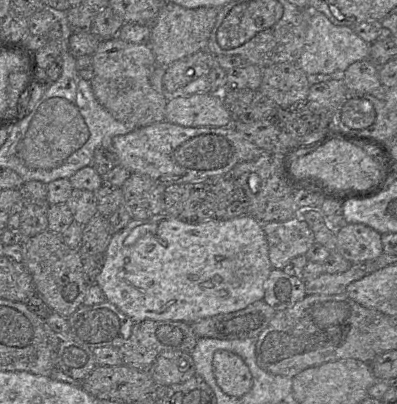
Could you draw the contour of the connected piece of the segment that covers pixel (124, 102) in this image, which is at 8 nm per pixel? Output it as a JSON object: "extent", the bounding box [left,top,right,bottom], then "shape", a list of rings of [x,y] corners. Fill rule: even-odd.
{"extent":[90,37,169,129],"shape":[[[118,37],[104,39],[101,41],[101,43],[97,47],[96,51],[92,55],[92,65],[93,65],[93,78],[90,81],[90,83],[91,83],[91,88],[93,90],[93,93],[96,97],[96,99],[98,100],[98,102],[115,119],[117,119],[125,124],[130,125],[134,129],[142,128],[142,127],[151,125],[153,123],[161,122],[165,119],[165,109],[166,109],[166,105],[168,103],[169,96],[166,95],[165,93],[160,93],[160,92],[156,91],[150,83],[150,76],[151,76],[152,72],[154,71],[154,69],[156,68],[157,64],[156,64],[156,59],[155,59],[154,53],[148,43],[142,43],[142,44],[131,43],[131,42],[124,41]]]}

